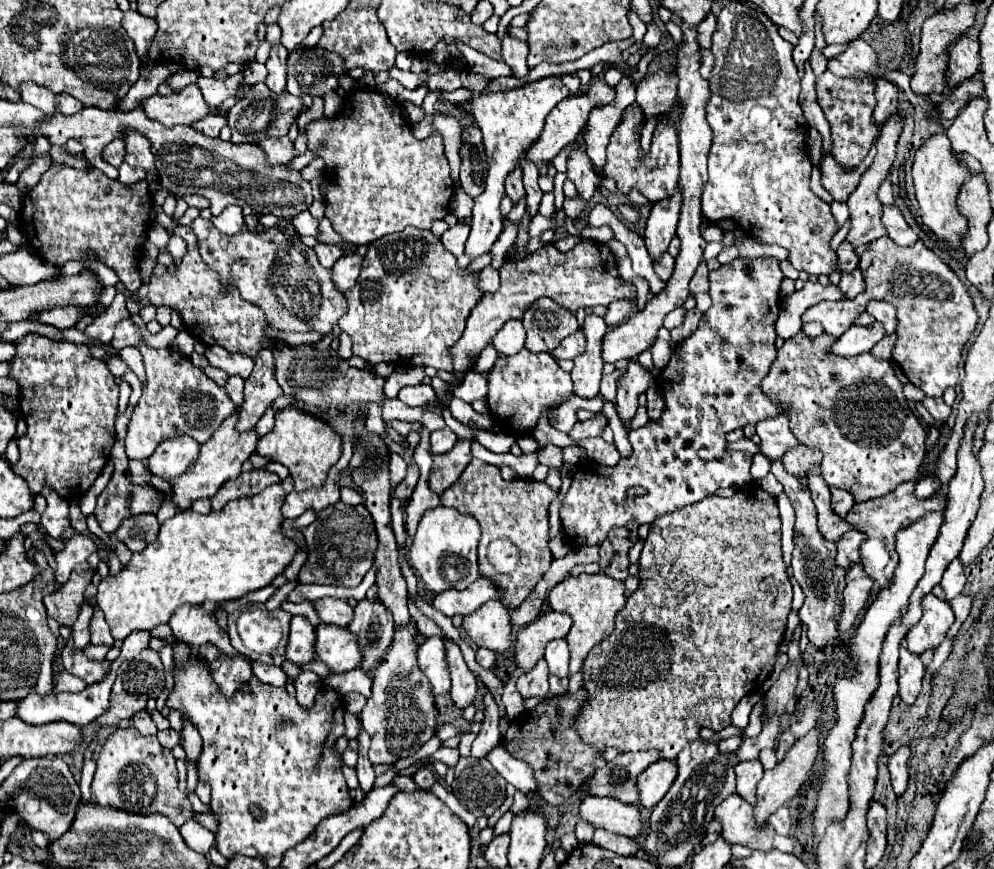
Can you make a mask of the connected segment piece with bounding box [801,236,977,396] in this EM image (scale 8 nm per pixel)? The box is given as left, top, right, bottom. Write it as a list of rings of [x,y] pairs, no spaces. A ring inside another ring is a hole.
[[[881,236],[869,242],[869,248],[859,260],[865,278],[865,292],[855,300],[823,300],[807,308],[801,316],[805,322],[819,322],[831,336],[841,336],[855,318],[865,312],[871,300],[895,298],[897,308],[897,342],[893,348],[893,362],[901,366],[911,384],[921,388],[927,396],[943,396],[943,390],[955,386],[959,380],[961,348],[969,334],[975,330],[977,314],[967,288],[955,272],[929,250],[921,240],[915,246],[895,246],[891,238]]]

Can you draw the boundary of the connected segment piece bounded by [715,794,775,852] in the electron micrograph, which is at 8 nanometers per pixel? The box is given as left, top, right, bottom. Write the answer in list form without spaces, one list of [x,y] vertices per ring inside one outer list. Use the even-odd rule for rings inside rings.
[[[731,794],[715,808],[715,820],[721,822],[721,836],[731,844],[743,844],[763,852],[773,848],[773,828],[759,834],[753,822],[753,806],[739,798],[739,794]]]

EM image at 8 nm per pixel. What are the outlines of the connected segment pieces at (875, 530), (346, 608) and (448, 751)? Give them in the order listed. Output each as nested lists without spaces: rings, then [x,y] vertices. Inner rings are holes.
[[[909,480],[903,486],[899,486],[899,490],[893,490],[891,494],[887,494],[883,498],[854,504],[845,518],[847,522],[855,524],[857,530],[863,530],[867,534],[867,540],[863,542],[863,548],[861,548],[861,566],[873,580],[889,580],[893,576],[893,570],[899,562],[897,552],[895,552],[895,542],[893,542],[897,530],[909,526],[911,522],[915,522],[917,518],[921,518],[929,510],[941,510],[943,504],[945,504],[941,496],[933,496],[933,498],[927,498],[927,500],[917,500],[913,496],[915,482],[917,480]]]
[[[321,598],[315,602],[315,610],[321,622],[335,624],[341,628],[349,628],[353,618],[353,606],[349,606],[347,600],[339,600],[339,598]]]
[[[441,746],[441,748],[431,756],[431,760],[441,760],[441,762],[445,762],[447,766],[455,766],[455,764],[457,764],[457,760],[459,760],[459,750]]]

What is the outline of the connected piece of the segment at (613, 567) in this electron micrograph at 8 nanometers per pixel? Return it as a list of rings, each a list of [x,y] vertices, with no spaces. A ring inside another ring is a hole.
[[[629,522],[627,526],[611,530],[611,534],[601,544],[601,552],[599,552],[601,570],[615,580],[625,580],[629,576],[627,574],[627,566],[629,566],[627,550],[637,542],[639,542],[639,536],[637,536],[635,522]]]

